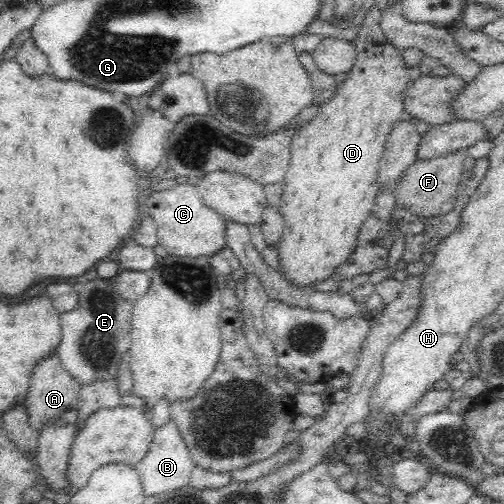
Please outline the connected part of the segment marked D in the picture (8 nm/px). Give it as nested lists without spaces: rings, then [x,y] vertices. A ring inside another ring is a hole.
[[[375,6],[368,12],[366,12],[364,19],[360,26],[356,29],[357,37],[352,43],[356,47],[357,58],[353,68],[350,70],[350,78],[345,82],[337,84],[337,92],[328,99],[327,102],[320,103],[320,113],[308,123],[304,123],[299,131],[296,132],[296,136],[290,142],[290,154],[291,160],[287,168],[285,178],[279,183],[283,189],[283,199],[279,204],[280,212],[284,221],[284,230],[279,238],[279,241],[275,244],[276,250],[278,250],[279,258],[279,271],[283,274],[283,277],[290,281],[292,284],[299,286],[300,288],[311,287],[316,282],[322,282],[322,280],[328,280],[331,275],[336,272],[336,268],[348,260],[348,256],[352,254],[352,250],[356,250],[356,238],[358,238],[358,232],[360,232],[360,226],[364,224],[366,218],[373,216],[373,208],[375,205],[376,192],[378,192],[378,169],[379,160],[383,155],[383,150],[391,133],[392,127],[396,122],[399,122],[405,118],[404,105],[404,93],[410,86],[409,69],[402,59],[400,50],[392,47],[390,42],[387,42],[383,30],[380,28],[382,8]]]

